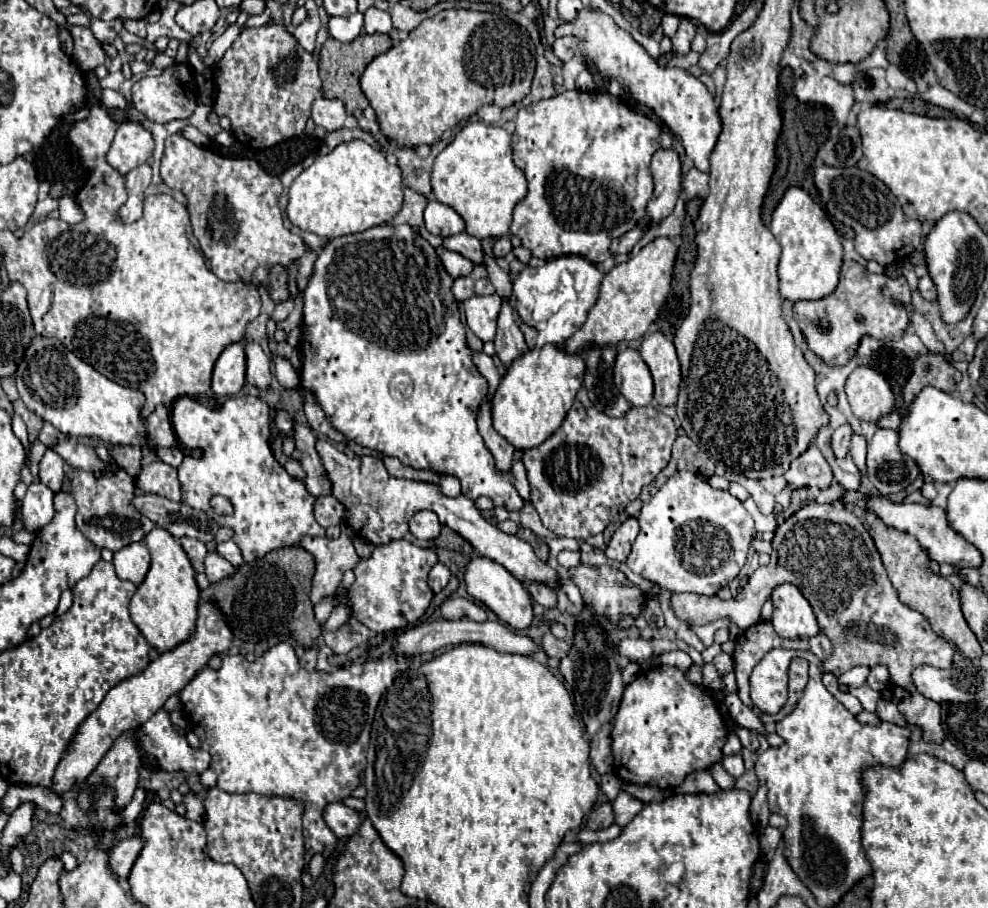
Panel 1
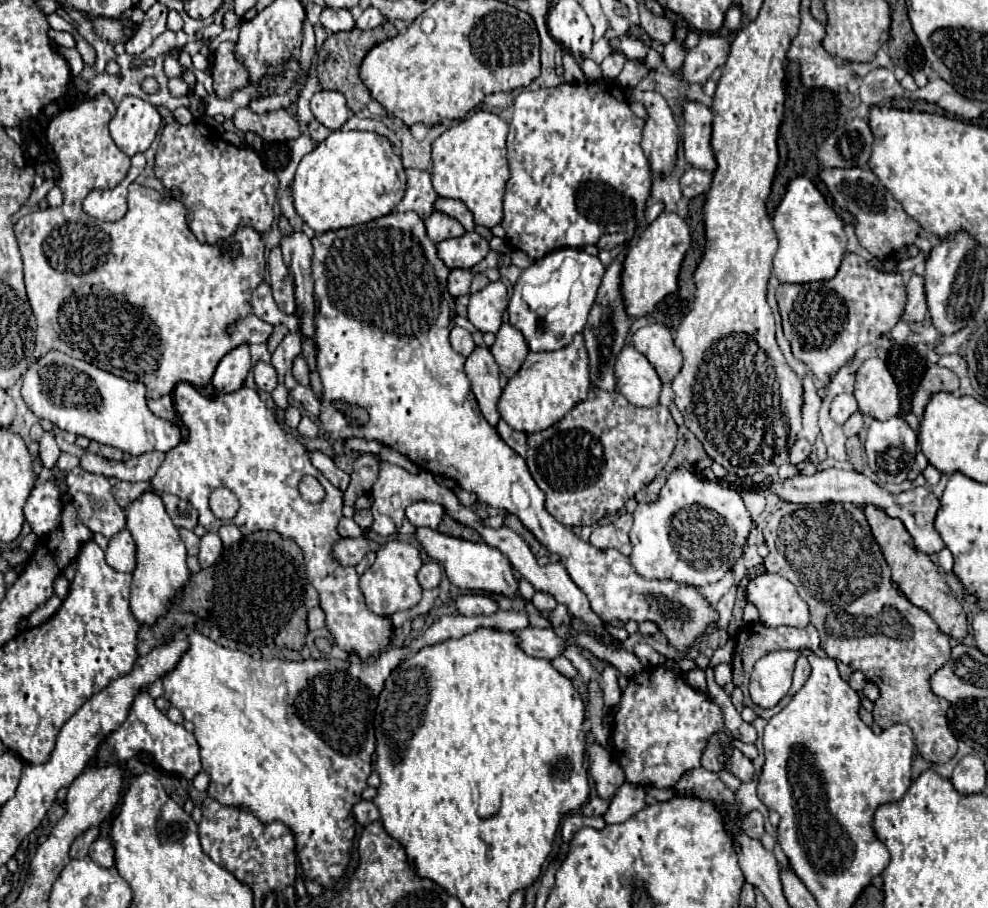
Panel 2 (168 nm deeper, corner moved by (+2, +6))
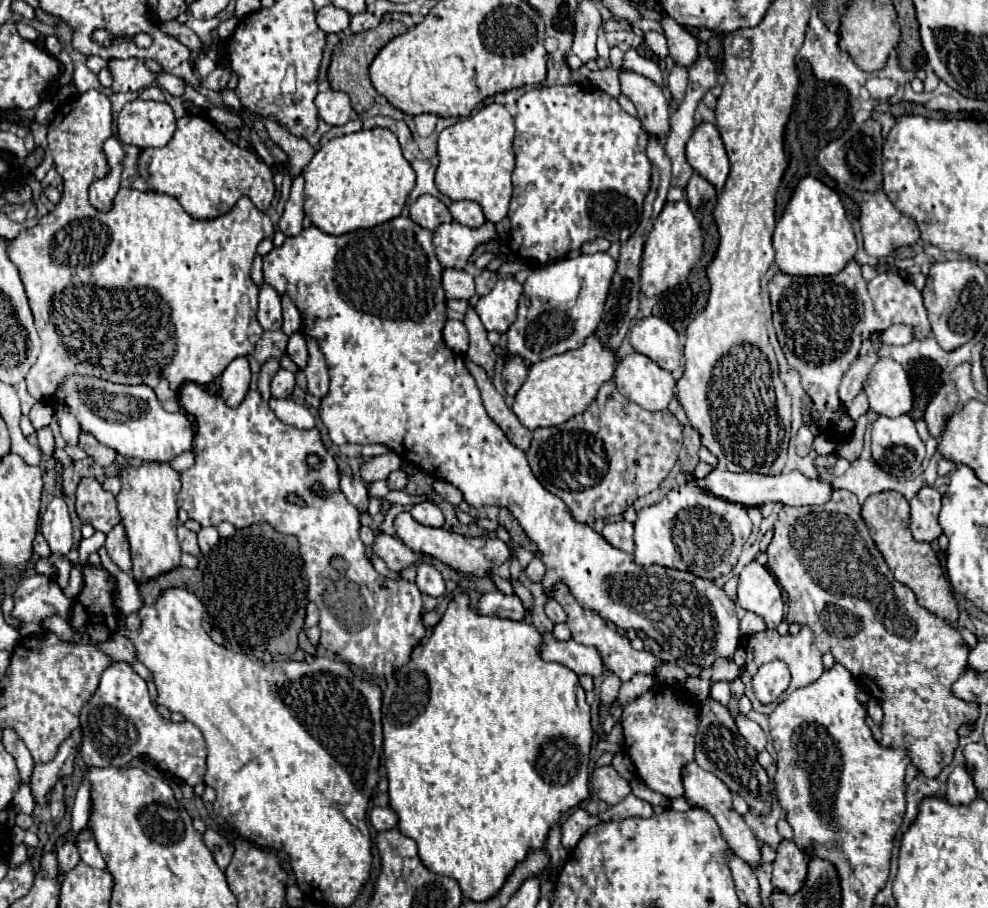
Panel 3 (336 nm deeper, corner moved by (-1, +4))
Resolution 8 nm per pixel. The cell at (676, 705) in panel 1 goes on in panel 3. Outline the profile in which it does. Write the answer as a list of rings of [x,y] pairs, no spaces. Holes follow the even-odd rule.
[[[673,689],[647,691],[623,709],[621,725],[627,753],[637,767],[637,775],[651,791],[657,791],[667,799],[683,797],[681,769],[693,761],[697,723],[697,707]]]

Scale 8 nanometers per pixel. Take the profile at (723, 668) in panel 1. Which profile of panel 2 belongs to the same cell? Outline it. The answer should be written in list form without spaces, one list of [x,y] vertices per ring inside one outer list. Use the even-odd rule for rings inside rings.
[[[720,663],[714,667],[714,677],[716,677],[716,683],[720,687],[724,687],[726,683],[732,681],[732,667],[728,663]]]

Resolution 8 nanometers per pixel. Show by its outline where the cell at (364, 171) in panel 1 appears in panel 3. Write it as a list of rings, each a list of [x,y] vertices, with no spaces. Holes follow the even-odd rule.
[[[381,127],[327,141],[303,169],[303,177],[305,215],[329,235],[371,229],[399,217],[415,187],[415,171],[403,157],[397,137]]]

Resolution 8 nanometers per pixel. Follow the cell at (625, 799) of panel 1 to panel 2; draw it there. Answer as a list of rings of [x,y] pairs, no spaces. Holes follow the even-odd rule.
[[[622,783],[618,787],[618,791],[614,793],[612,801],[610,801],[610,807],[608,807],[606,815],[604,815],[604,821],[606,823],[622,823],[622,821],[626,821],[628,817],[632,817],[634,813],[638,813],[640,809],[646,807],[644,797],[646,797],[646,793],[644,793],[642,785]]]

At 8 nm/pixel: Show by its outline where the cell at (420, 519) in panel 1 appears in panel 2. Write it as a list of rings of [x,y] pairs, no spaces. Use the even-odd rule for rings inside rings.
[[[420,501],[420,503],[412,503],[406,509],[406,517],[414,527],[430,527],[436,529],[442,521],[444,509],[438,503],[428,503],[428,501]]]

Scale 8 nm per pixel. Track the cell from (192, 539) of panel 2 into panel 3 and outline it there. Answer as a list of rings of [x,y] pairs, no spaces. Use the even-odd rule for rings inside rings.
[[[179,525],[177,529],[177,539],[181,543],[181,549],[185,553],[191,553],[191,555],[199,555],[199,545],[197,545],[197,535],[193,531],[189,531],[185,525]]]

